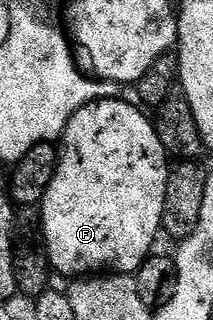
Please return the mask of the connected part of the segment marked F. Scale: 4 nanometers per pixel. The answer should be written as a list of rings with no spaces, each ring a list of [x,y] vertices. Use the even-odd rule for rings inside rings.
[[[104,98],[98,102],[91,102],[85,108],[78,110],[69,120],[65,128],[61,145],[58,147],[59,161],[55,163],[55,174],[51,178],[49,188],[45,192],[41,203],[43,210],[43,242],[45,257],[54,273],[75,274],[71,276],[91,276],[96,272],[103,272],[106,266],[116,274],[134,275],[142,264],[147,261],[149,255],[155,249],[155,237],[160,237],[163,228],[163,213],[165,212],[165,200],[167,199],[167,185],[171,175],[169,155],[167,149],[161,144],[161,140],[155,131],[155,123],[150,117],[142,114],[144,111],[138,105],[130,106],[119,98]]]

